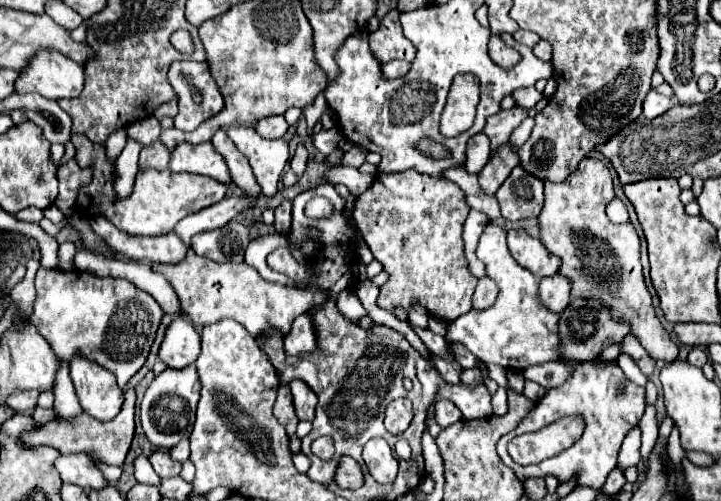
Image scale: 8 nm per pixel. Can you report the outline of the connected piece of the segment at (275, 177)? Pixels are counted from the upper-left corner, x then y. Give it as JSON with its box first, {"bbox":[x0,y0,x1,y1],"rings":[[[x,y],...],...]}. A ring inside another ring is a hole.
{"bbox":[227,125,289,197],"rings":[[[237,125],[227,129],[229,139],[249,159],[253,173],[265,197],[275,197],[285,163],[289,161],[289,145],[285,139],[263,139],[253,127]]]}

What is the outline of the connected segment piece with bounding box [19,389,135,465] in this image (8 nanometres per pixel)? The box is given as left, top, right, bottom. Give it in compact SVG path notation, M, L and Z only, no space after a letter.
M129 389L129 391L125 391L123 409L111 421L97 421L97 419L89 417L87 413L79 413L75 419L55 417L55 421L49 421L47 425L33 429L31 433L23 433L23 437L19 437L19 441L27 449L33 449L39 445L51 445L51 447L59 449L61 453L85 453L107 465L123 465L131 439L133 439L133 431L135 431L133 417L135 417L135 391Z

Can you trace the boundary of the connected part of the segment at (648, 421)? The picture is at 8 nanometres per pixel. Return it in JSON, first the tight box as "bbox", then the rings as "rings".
{"bbox":[639,405,659,474],"rings":[[[653,405],[649,409],[645,409],[645,413],[643,413],[641,421],[639,421],[639,429],[641,429],[641,461],[644,464],[645,474],[649,455],[653,451],[657,435],[659,435],[659,429],[657,429],[657,423],[655,423],[655,407]]]}

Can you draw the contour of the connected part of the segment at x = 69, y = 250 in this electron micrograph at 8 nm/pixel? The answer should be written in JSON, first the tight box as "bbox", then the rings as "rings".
{"bbox":[58,242,78,271],"rings":[[[65,242],[59,245],[58,257],[59,265],[58,269],[63,271],[73,271],[76,268],[73,265],[73,258],[77,253],[78,249],[74,243]]]}

